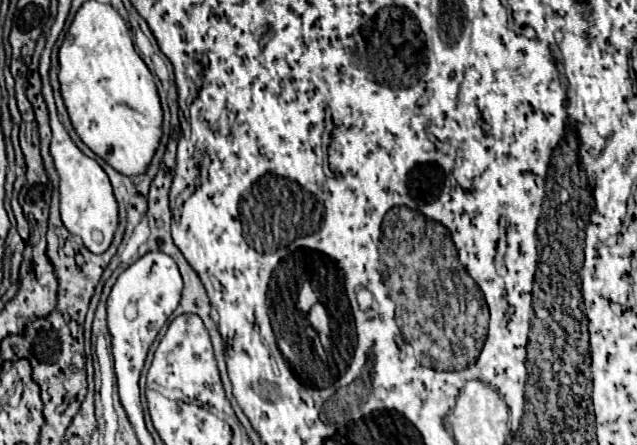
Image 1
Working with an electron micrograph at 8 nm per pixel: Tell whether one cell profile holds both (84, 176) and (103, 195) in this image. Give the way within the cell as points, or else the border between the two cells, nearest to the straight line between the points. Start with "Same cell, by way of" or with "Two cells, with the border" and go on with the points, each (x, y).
Same cell, by way of (90, 189)

